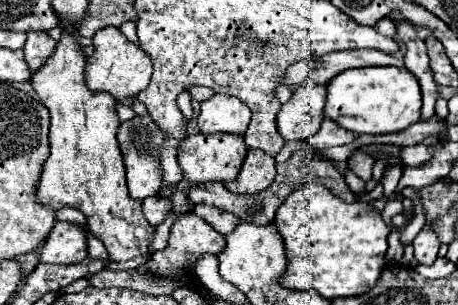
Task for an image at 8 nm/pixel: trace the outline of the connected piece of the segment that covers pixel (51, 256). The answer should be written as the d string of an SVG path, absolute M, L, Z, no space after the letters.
M56 222L50 230L40 254L40 262L76 264L88 256L86 232L78 224Z

